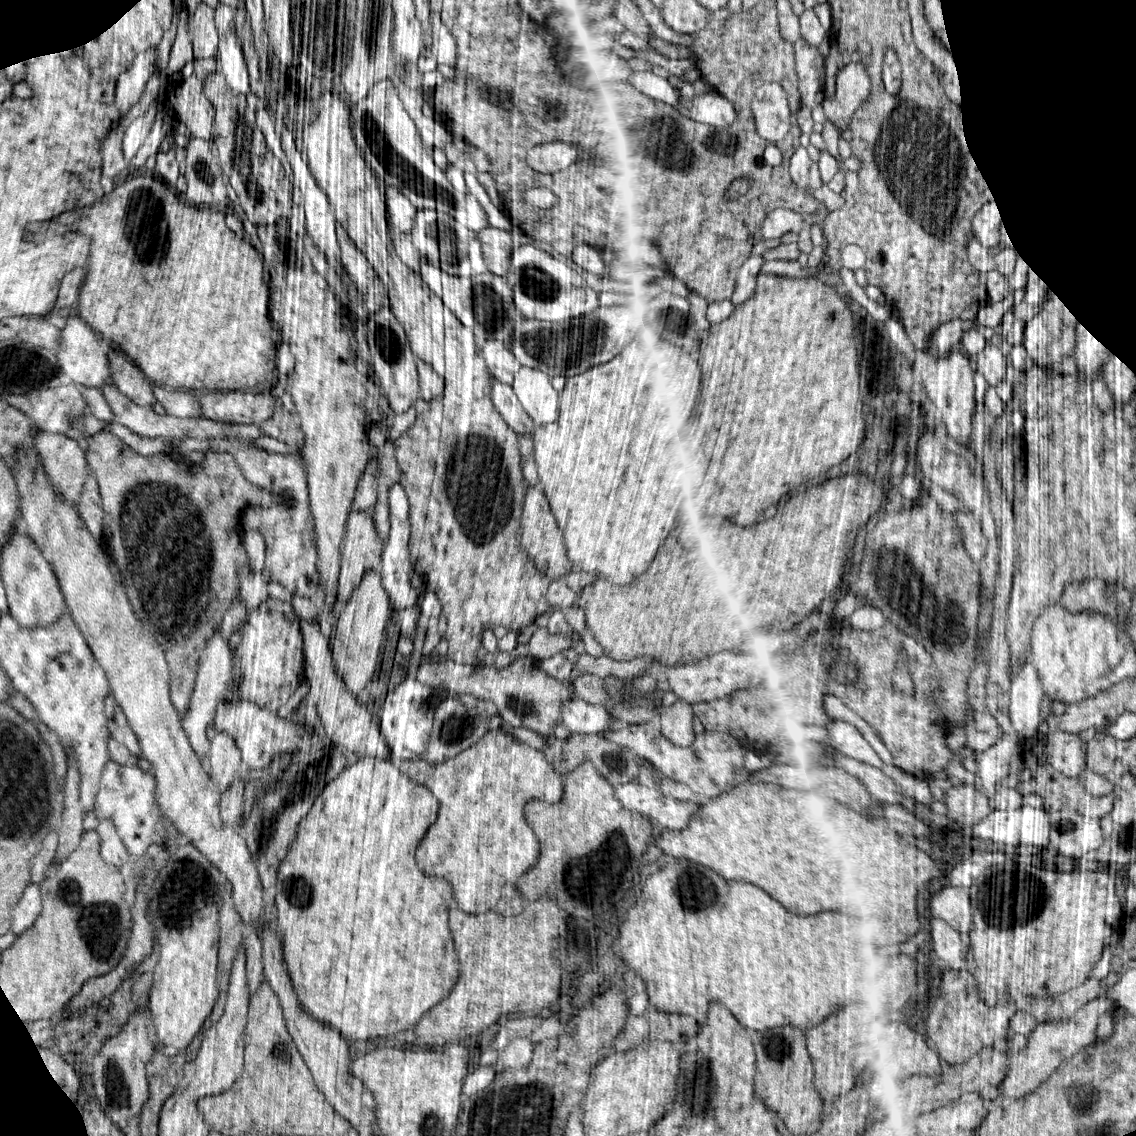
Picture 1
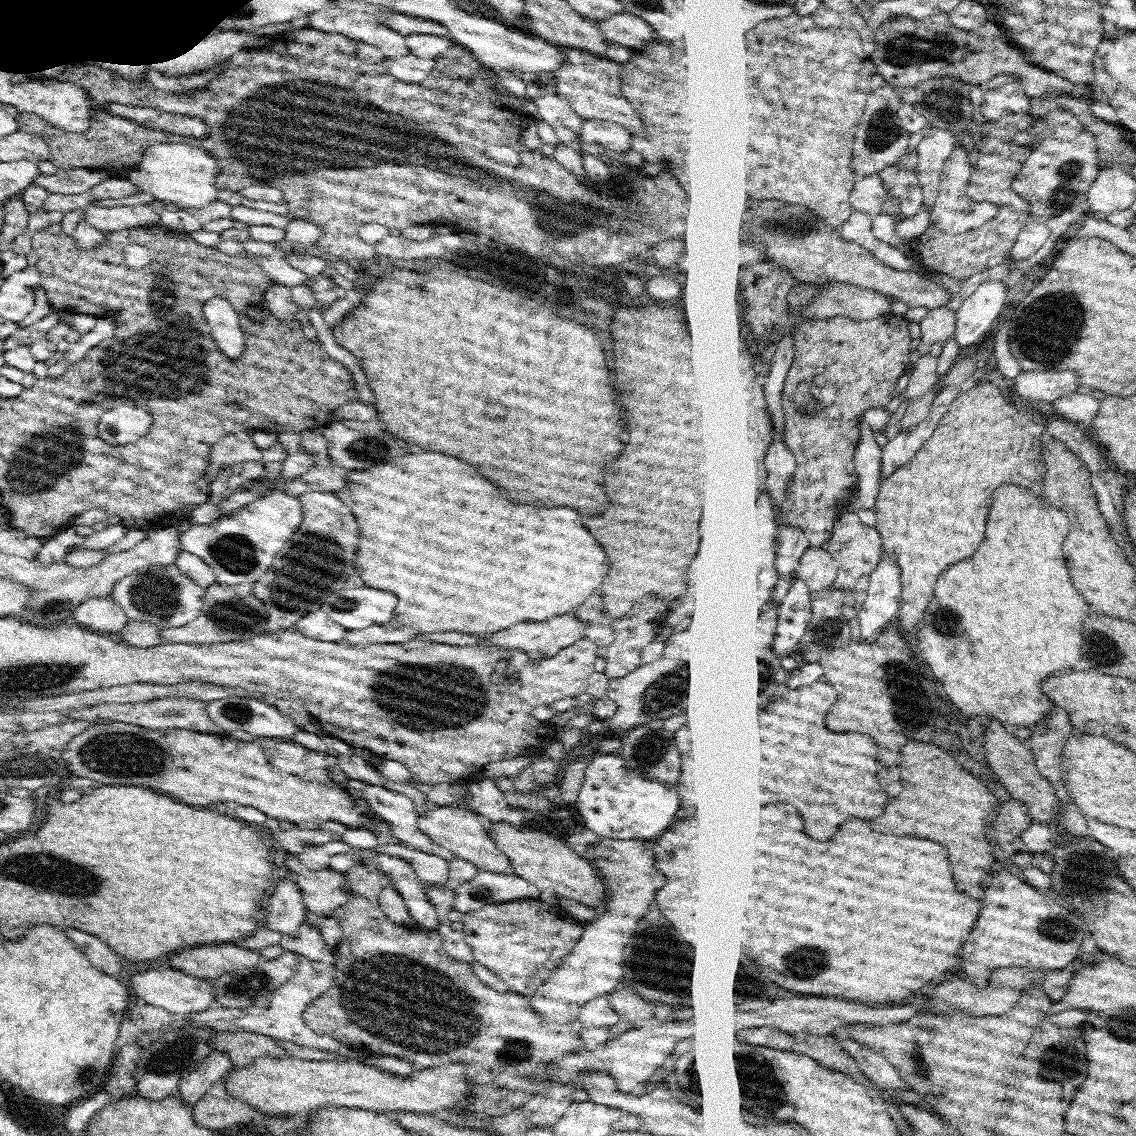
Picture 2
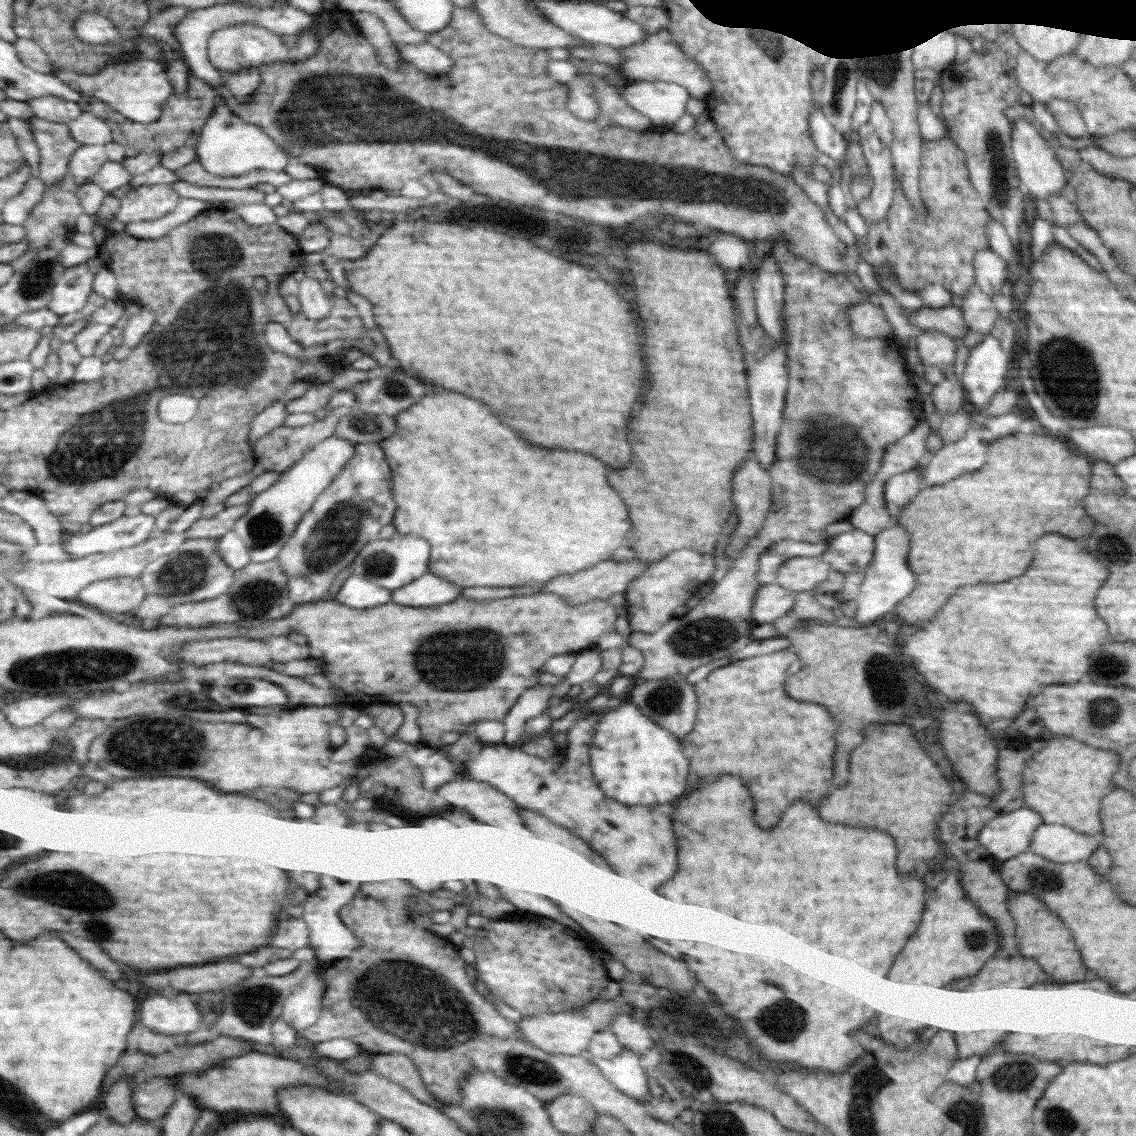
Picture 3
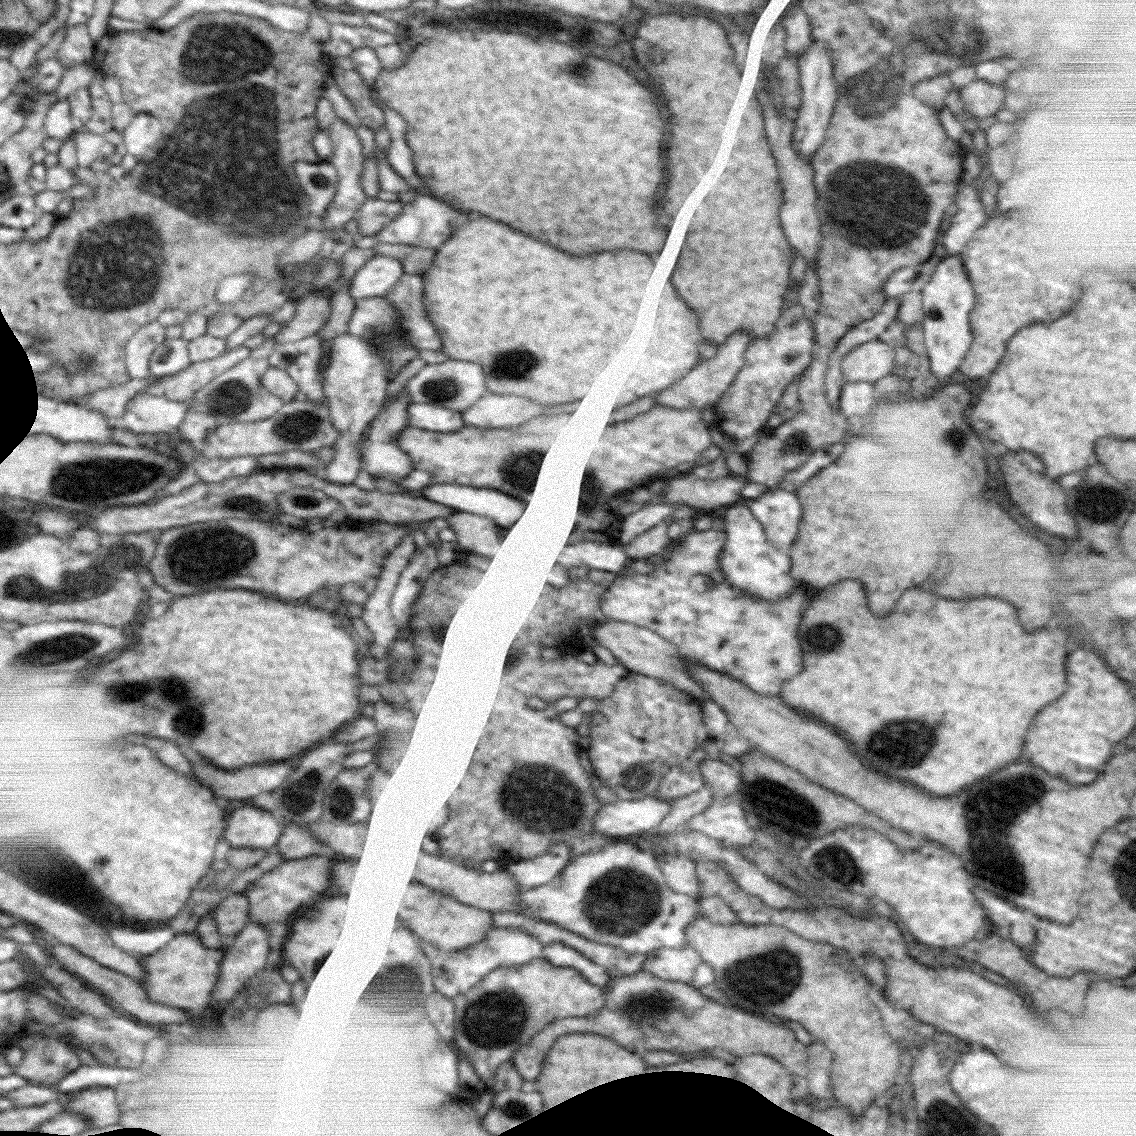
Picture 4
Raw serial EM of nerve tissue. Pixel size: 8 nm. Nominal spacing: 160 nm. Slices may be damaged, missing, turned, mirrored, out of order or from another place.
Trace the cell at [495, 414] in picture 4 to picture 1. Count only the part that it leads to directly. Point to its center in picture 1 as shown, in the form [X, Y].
[503, 396]

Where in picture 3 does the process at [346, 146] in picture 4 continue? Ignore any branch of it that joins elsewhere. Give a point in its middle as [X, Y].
[316, 306]

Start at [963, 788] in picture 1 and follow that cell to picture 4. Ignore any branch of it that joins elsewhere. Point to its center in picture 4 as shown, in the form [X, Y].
[982, 100]

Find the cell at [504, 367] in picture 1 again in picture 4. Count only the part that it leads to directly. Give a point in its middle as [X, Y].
[422, 416]

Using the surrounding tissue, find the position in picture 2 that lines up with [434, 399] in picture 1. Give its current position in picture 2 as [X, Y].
[314, 701]

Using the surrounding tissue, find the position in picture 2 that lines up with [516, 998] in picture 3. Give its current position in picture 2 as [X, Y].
[507, 985]

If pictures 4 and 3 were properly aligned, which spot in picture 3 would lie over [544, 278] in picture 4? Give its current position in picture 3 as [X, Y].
[504, 459]

